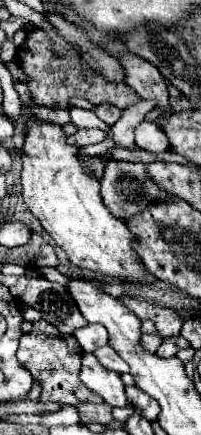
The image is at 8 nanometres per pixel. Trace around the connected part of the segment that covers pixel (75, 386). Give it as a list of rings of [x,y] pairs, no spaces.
[[[46,320],[34,322],[32,332],[20,338],[18,360],[32,372],[36,380],[40,380],[42,384],[42,394],[38,398],[40,402],[58,402],[62,406],[70,406],[70,404],[78,406],[82,402],[102,402],[102,398],[98,398],[98,394],[88,390],[78,378],[80,358],[82,358],[82,348],[78,346],[76,338],[60,334],[58,328],[50,326]]]

